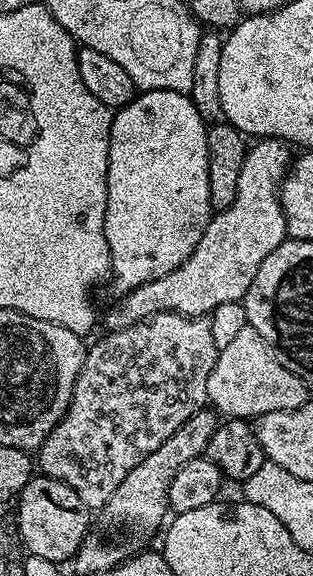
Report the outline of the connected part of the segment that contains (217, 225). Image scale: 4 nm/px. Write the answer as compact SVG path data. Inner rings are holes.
M277 137L254 140L245 150L238 190L231 207L210 216L203 239L199 239L195 251L191 251L189 258L175 267L175 271L135 287L120 298L118 305L103 313L104 328L109 331L122 329L160 313L205 317L219 307L219 303L244 299L263 259L267 259L267 255L287 239L285 217L281 213L281 183L291 164L289 152L290 146Z

